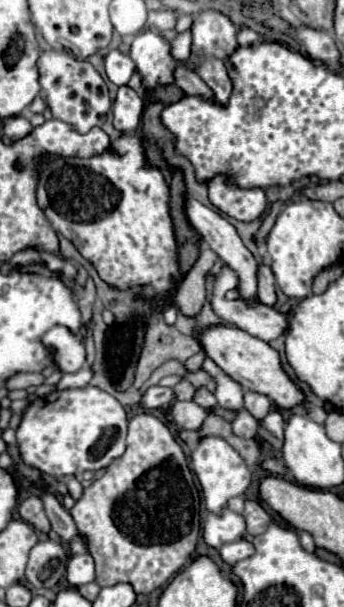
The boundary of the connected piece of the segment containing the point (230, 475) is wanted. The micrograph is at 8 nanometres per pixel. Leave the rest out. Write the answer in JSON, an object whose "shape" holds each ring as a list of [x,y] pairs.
{"shape":[[[205,436],[199,440],[199,444],[195,446],[191,454],[191,466],[201,482],[205,506],[209,512],[221,512],[221,508],[227,504],[229,498],[241,496],[249,488],[253,478],[245,460],[239,456],[239,452],[227,440],[219,436]]]}

